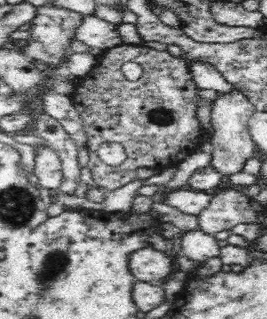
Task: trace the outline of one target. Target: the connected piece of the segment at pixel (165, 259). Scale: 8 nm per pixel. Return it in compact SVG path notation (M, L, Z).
M150 246L134 251L128 261L137 281L165 281L163 277L170 277L174 273L169 251L161 252Z

